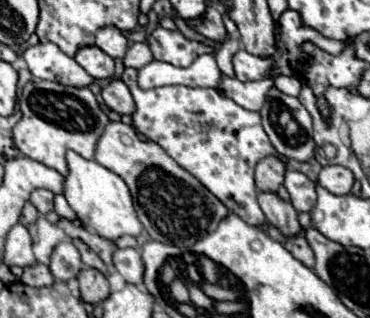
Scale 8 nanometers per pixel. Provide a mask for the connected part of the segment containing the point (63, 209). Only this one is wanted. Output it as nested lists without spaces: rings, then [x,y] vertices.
[[[60,194],[54,198],[54,210],[56,210],[56,214],[58,214],[60,218],[66,218],[66,220],[74,220],[74,218],[76,218],[74,210],[68,206],[66,198],[60,196]]]

